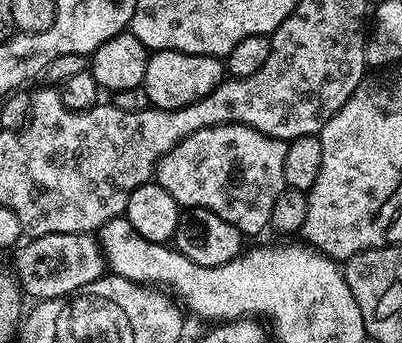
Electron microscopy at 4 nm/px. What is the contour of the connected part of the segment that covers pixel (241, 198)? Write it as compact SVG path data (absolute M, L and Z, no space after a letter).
M220 123L216 127L198 129L174 145L174 149L167 151L157 163L154 179L162 185L162 189L166 189L166 193L170 193L170 197L174 197L181 208L210 209L218 213L222 221L230 221L230 225L239 229L241 236L248 237L269 230L274 201L278 201L278 197L286 190L284 170L287 148L285 140L264 135L256 127L247 127L245 123Z

